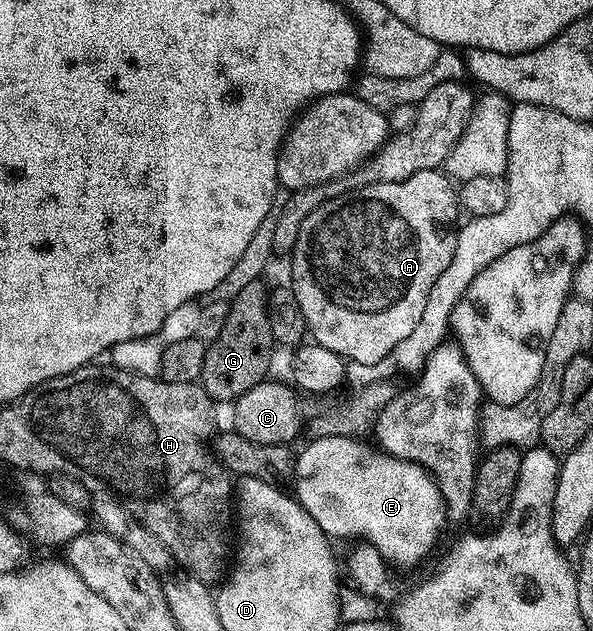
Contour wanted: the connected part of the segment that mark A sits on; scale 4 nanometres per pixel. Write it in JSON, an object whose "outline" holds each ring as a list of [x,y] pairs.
{"outline":[[[439,169],[417,171],[417,175],[409,175],[409,179],[405,179],[404,181],[394,181],[393,183],[377,183],[375,181],[372,185],[360,184],[358,188],[353,190],[352,193],[343,193],[340,197],[333,198],[332,201],[331,198],[324,200],[323,205],[317,207],[317,211],[313,211],[313,215],[309,215],[309,219],[305,219],[305,223],[301,223],[301,235],[297,235],[297,243],[289,254],[289,261],[291,261],[291,284],[289,284],[289,289],[294,294],[296,303],[300,305],[301,315],[304,316],[304,321],[307,324],[306,332],[314,344],[335,352],[337,356],[343,358],[347,363],[381,363],[381,359],[390,357],[391,352],[397,347],[397,343],[401,343],[401,339],[407,338],[413,332],[413,327],[417,327],[417,322],[421,320],[421,315],[425,311],[425,299],[429,299],[429,291],[433,291],[433,283],[437,283],[437,279],[441,276],[441,271],[445,271],[445,267],[449,267],[449,263],[453,259],[453,251],[455,250],[455,235],[457,232],[457,220],[455,221],[455,216],[460,216],[461,206],[456,186],[453,184],[451,178],[447,176],[446,172]]]}

